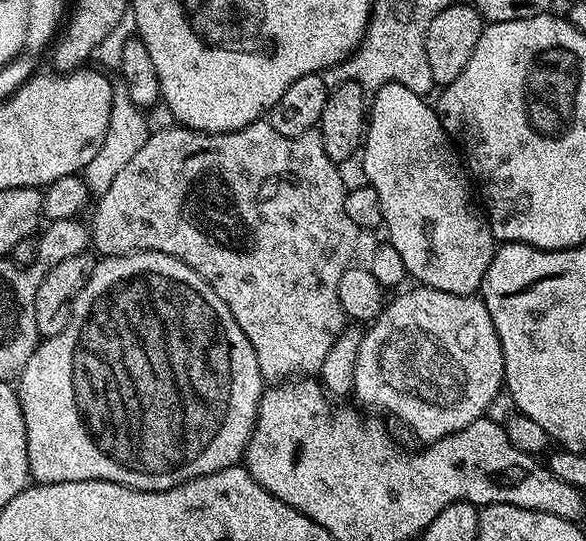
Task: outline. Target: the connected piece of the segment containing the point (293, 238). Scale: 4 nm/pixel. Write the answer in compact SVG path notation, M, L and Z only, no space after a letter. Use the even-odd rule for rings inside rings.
M259 121L248 125L239 131L224 133L208 133L193 131L190 127L173 125L151 130L148 141L134 156L128 160L128 165L116 173L112 185L103 195L97 196L93 204L94 216L88 219L90 241L93 250L98 250L99 256L131 255L133 251L155 251L168 257L176 257L188 265L211 287L228 305L232 317L236 317L236 325L244 329L252 349L256 353L256 361L260 365L260 373L266 381L286 381L291 377L310 377L321 372L324 357L328 357L328 349L338 340L347 326L348 320L344 309L340 309L340 277L344 277L346 268L355 262L354 250L358 247L360 228L344 213L344 201L348 190L347 184L342 184L339 164L330 160L324 153L324 141L321 130L315 129L300 137L284 137L284 133L276 133L269 121Z

